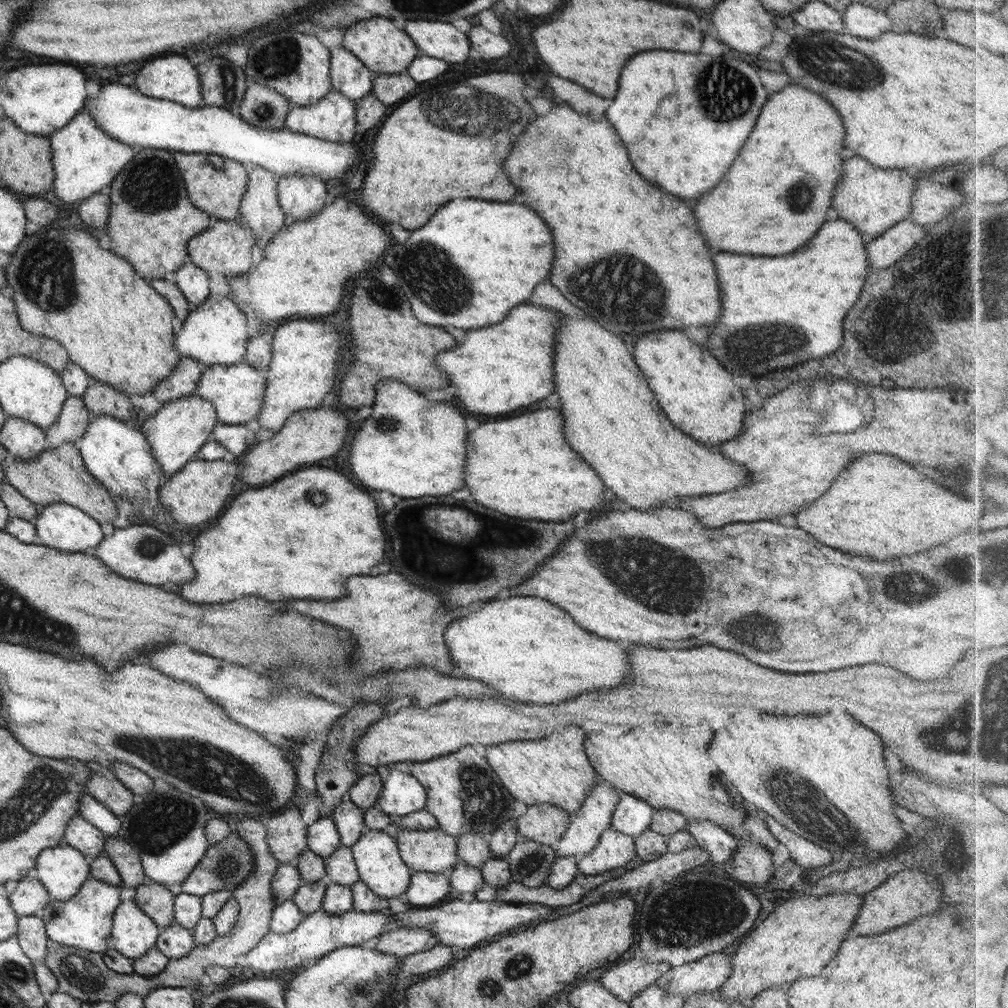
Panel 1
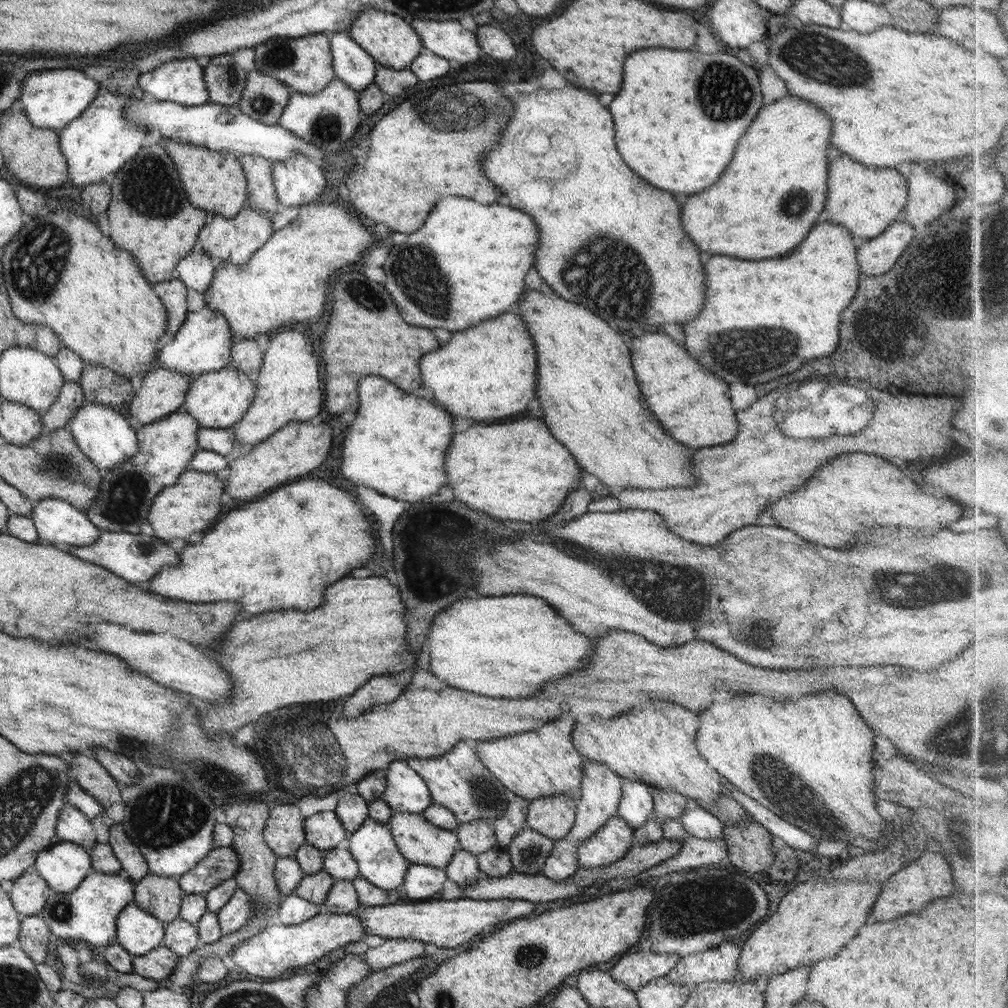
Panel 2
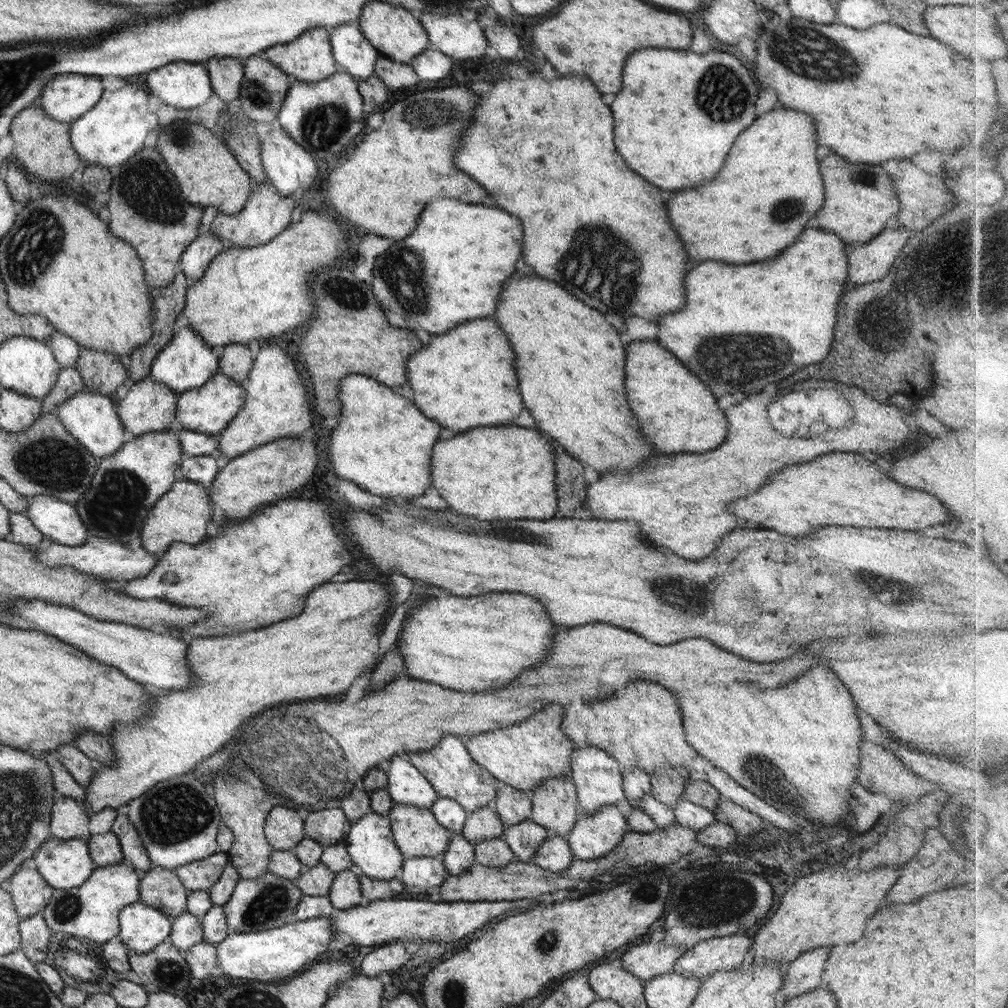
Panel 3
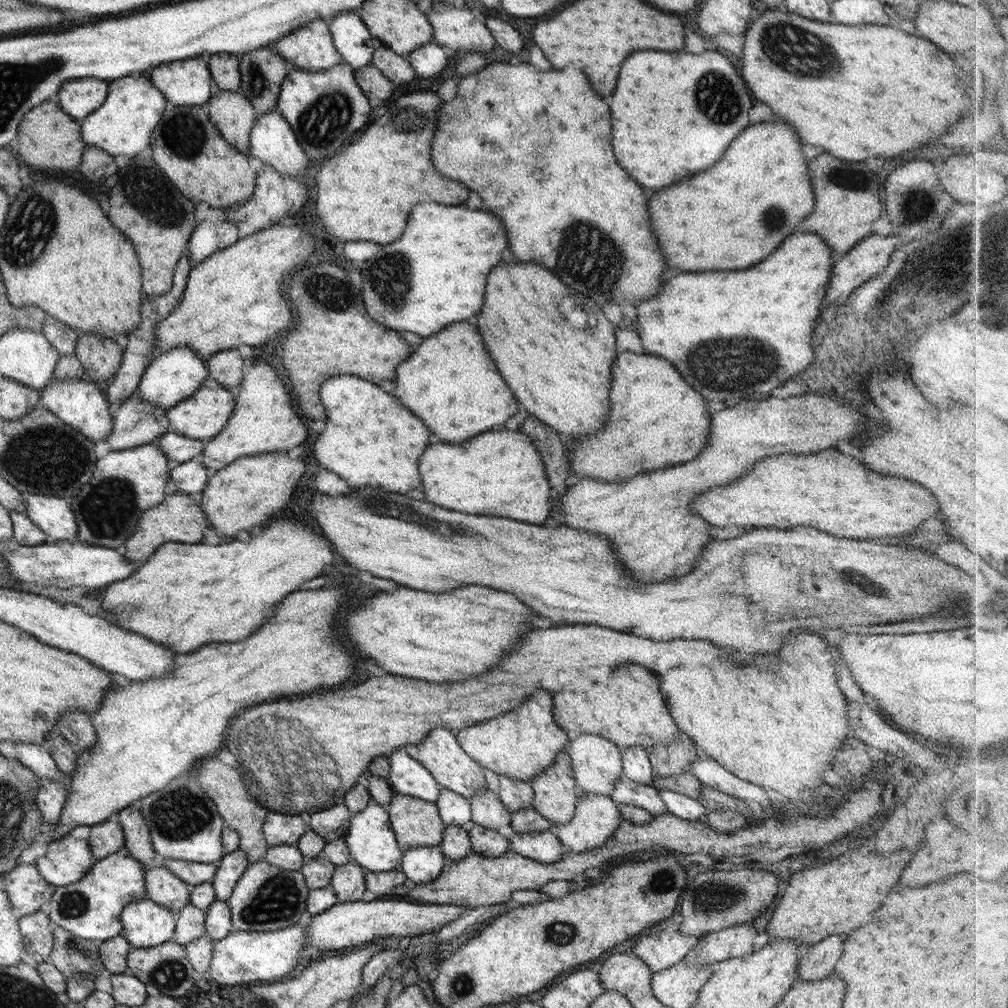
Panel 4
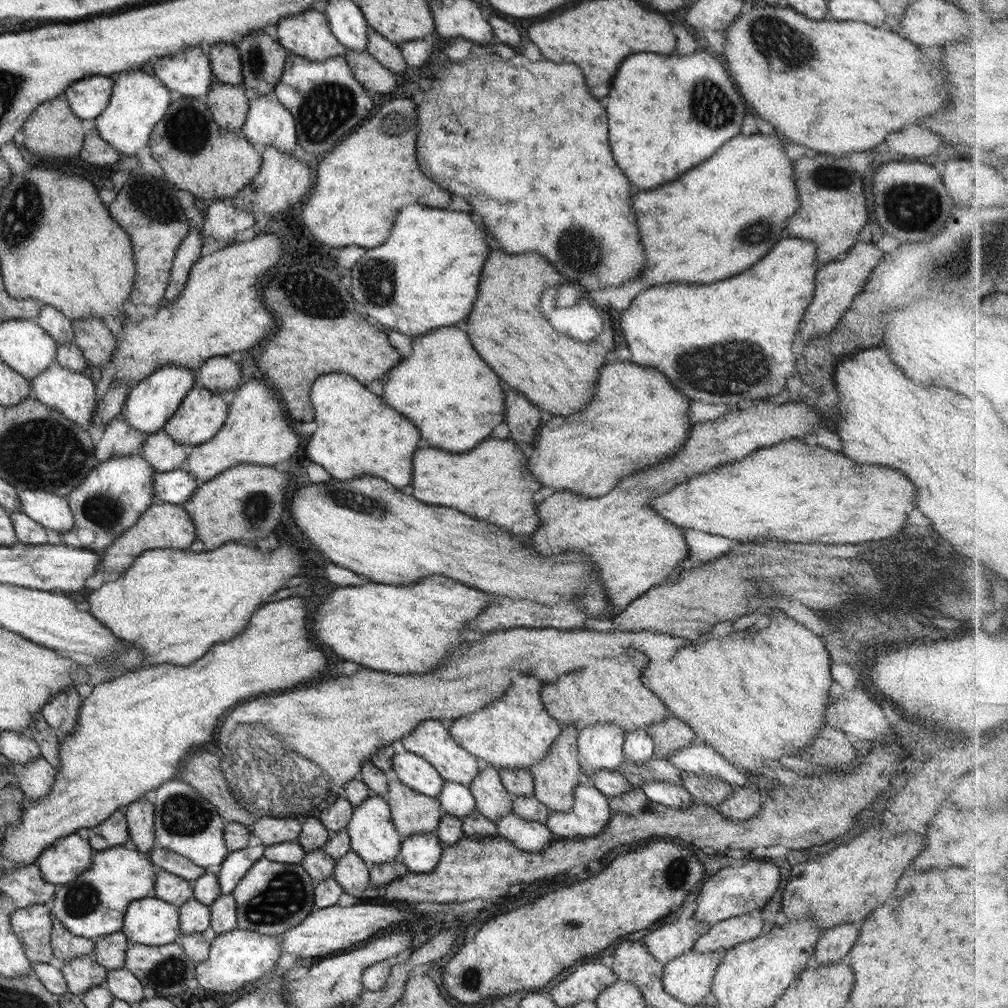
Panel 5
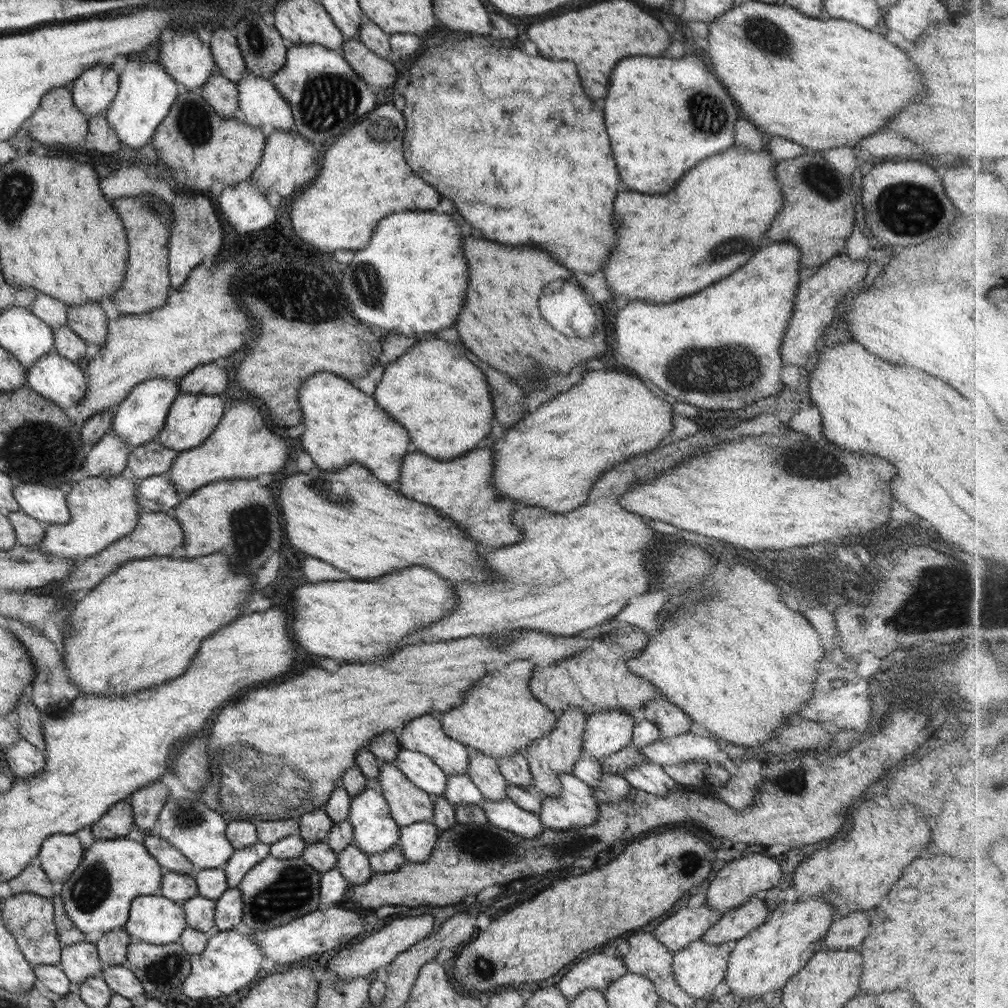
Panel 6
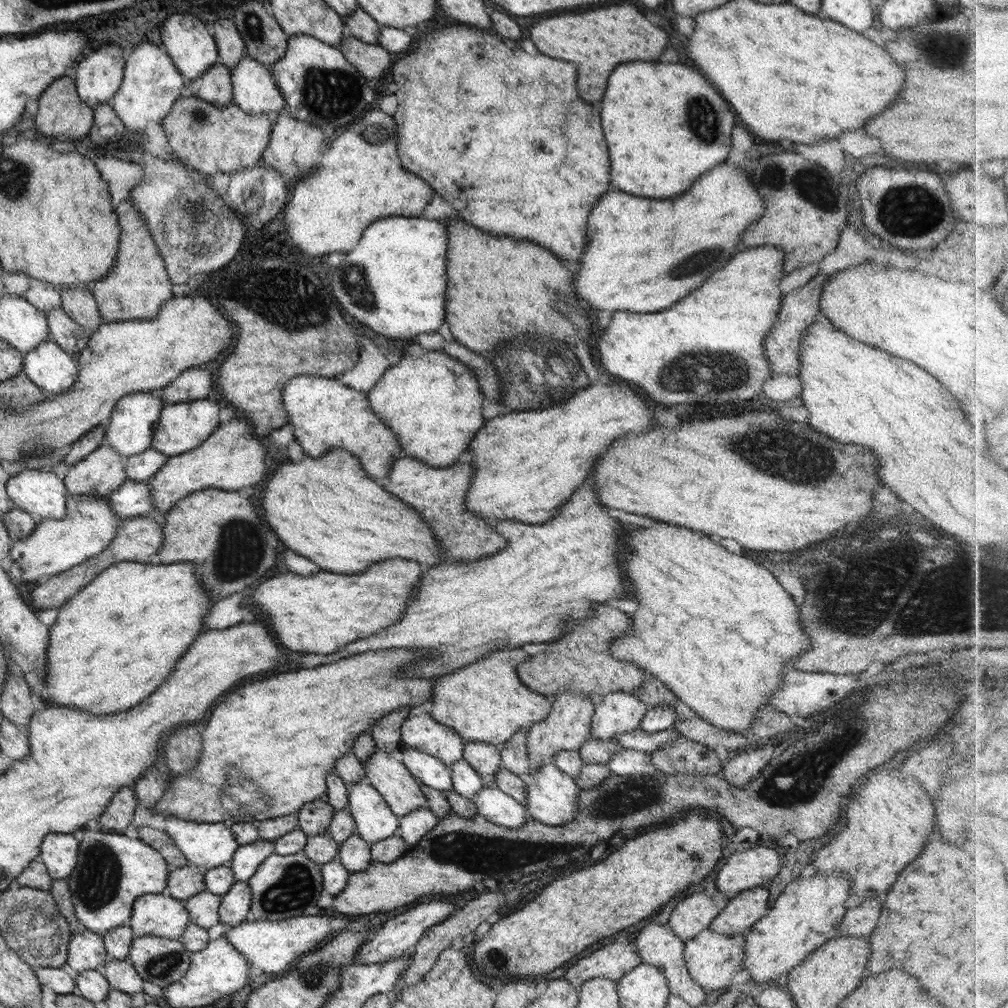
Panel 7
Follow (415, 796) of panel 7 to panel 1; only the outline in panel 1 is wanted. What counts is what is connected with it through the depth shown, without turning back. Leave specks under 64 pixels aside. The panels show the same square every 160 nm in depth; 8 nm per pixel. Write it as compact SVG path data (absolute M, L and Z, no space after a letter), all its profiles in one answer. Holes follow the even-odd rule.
M442 829L398 830L396 833L397 847L404 864L412 872L448 874L460 861L457 855L457 837L446 834Z

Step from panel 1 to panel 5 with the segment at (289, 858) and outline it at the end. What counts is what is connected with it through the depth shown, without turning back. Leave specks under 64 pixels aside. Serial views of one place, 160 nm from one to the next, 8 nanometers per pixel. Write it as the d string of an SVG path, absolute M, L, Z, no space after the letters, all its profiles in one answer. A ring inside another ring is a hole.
M261 817L253 823L250 831L267 847L282 842L297 842L301 824L297 819Z

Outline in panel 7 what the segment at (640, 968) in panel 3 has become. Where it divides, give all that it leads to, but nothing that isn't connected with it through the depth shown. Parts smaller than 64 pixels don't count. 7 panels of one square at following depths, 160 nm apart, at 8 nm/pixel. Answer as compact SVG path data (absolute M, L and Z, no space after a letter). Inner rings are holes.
M720 890L712 896L704 892L693 893L676 905L667 925L685 943L708 929L728 901L729 898Z

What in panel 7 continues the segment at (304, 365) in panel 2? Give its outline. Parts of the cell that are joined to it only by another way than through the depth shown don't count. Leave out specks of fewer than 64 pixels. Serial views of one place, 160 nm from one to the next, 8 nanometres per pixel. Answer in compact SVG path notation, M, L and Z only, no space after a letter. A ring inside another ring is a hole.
M234 417L226 424L219 424L213 434L194 450L167 457L164 466L146 482L158 512L157 517L163 518L179 500L207 488L240 491L246 486L258 484L268 472L264 463L266 454L266 447L258 440L248 421Z

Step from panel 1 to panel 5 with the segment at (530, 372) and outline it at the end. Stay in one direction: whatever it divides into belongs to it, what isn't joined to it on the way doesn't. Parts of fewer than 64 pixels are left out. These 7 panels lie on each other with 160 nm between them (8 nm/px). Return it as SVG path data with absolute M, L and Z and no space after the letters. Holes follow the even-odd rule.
M456 326L438 328L432 334L413 339L412 356L406 356L387 372L382 398L394 410L408 416L424 440L450 452L472 450L505 420L500 378L476 354L468 334Z

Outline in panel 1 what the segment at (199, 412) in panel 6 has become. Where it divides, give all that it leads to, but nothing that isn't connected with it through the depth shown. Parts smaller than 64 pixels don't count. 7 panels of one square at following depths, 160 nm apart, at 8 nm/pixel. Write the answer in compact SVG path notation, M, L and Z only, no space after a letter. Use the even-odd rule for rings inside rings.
M246 362L230 366L212 365L203 368L195 395L211 402L220 423L244 425L249 420L258 418L266 383L264 373Z

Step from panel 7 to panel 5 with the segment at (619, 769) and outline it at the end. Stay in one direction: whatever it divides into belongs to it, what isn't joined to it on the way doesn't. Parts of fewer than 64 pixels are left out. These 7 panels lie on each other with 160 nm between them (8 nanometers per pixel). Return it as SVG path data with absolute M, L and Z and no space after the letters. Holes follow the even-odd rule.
M655 780L645 782L641 789L650 801L676 810L688 808L694 803L692 795L682 785Z

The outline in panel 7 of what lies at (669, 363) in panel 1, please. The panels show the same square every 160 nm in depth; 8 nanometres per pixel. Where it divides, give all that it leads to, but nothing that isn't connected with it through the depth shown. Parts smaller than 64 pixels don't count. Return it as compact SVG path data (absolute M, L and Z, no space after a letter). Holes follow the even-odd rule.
M592 384L578 390L572 398L556 406L540 407L540 410L506 411L484 424L482 432L470 442L468 450L474 454L476 474L466 495L467 507L486 520L516 519L526 524L540 524L552 520L571 499L574 490L588 478L592 466L600 458L602 450L626 432L644 432L656 424L646 400L624 384Z

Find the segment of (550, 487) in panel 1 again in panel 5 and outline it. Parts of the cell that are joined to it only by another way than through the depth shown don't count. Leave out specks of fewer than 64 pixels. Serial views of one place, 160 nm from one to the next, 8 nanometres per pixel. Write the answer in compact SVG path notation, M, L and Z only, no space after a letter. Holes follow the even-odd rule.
M488 438L464 454L452 454L440 448L420 448L414 454L412 468L412 494L422 502L456 508L520 537L531 535L539 525L536 492L540 492L541 484L527 469L524 452L512 440Z

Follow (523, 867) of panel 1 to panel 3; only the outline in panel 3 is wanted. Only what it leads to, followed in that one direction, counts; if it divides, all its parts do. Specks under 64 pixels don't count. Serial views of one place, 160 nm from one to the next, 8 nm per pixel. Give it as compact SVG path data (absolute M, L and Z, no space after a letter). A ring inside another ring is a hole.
M528 819L505 828L503 834L506 834L506 844L515 854L516 860L531 863L541 844L550 837L551 832Z

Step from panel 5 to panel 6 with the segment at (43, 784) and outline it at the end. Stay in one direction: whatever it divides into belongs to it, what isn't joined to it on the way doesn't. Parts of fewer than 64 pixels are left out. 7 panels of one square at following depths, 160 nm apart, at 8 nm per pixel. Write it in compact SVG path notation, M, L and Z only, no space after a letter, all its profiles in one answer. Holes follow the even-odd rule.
M23 737L6 748L4 754L7 754L5 759L17 778L32 778L47 766L43 752Z

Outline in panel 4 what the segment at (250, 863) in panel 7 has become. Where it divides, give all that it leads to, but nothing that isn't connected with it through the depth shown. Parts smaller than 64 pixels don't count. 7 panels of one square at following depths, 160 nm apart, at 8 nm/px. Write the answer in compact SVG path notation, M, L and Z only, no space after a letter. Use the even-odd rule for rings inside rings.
M241 850L226 854L218 861L216 873L211 882L218 900L227 901L232 896L233 888L249 865L245 852Z

